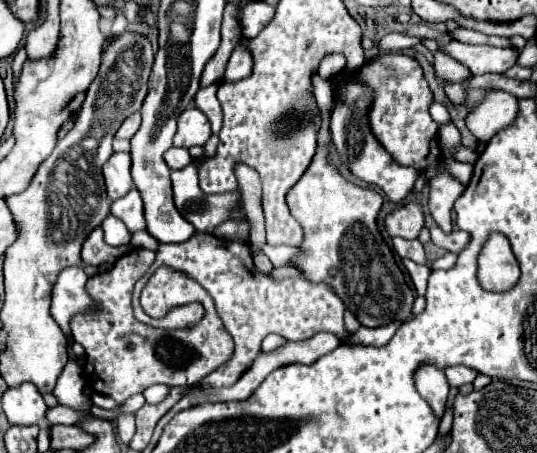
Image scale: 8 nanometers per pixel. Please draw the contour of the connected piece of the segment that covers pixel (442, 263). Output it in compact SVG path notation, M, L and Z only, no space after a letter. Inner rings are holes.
M446 253L444 257L432 261L432 263L430 263L430 269L432 269L432 271L436 271L436 269L450 269L450 267L454 265L454 261L456 261L456 253Z

